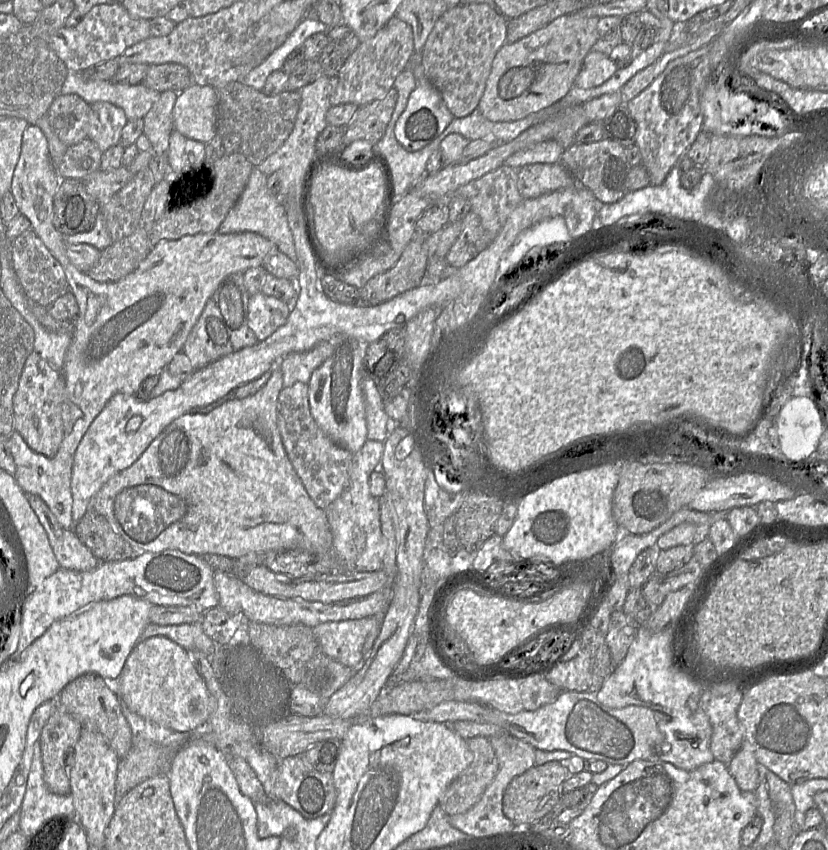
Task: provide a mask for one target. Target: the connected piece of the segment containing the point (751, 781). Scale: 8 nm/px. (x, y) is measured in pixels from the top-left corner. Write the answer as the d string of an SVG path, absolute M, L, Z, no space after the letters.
M743 740L741 747L728 764L728 771L742 791L755 792L759 786L757 764L752 745Z

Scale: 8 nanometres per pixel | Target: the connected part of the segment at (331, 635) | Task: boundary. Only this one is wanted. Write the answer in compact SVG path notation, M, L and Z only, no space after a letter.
M381 616L332 621L313 628L320 649L330 658L355 669L364 660L364 644L373 630L381 630Z

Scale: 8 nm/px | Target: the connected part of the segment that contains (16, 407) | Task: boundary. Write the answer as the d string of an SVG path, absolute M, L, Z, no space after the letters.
M35 351L26 359L18 388L13 397L14 431L37 453L54 457L64 435L62 410L64 385L61 371L56 371Z

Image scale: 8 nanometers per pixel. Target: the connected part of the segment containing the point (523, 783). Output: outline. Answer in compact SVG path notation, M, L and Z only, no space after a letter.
M549 761L534 766L515 777L507 786L503 796L503 813L514 825L531 823L544 817L558 803L561 797L561 786L571 774L560 761Z

